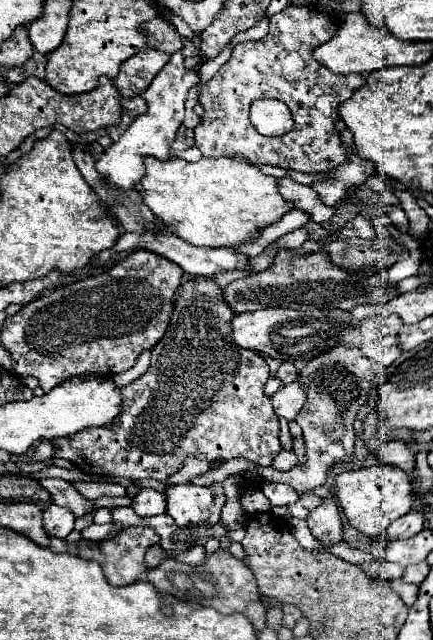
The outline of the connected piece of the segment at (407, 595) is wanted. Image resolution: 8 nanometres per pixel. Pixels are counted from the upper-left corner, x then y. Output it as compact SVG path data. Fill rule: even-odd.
M395 579L395 581L391 581L391 589L397 591L397 595L403 599L405 605L413 605L413 601L417 597L417 585L409 585L401 579Z

